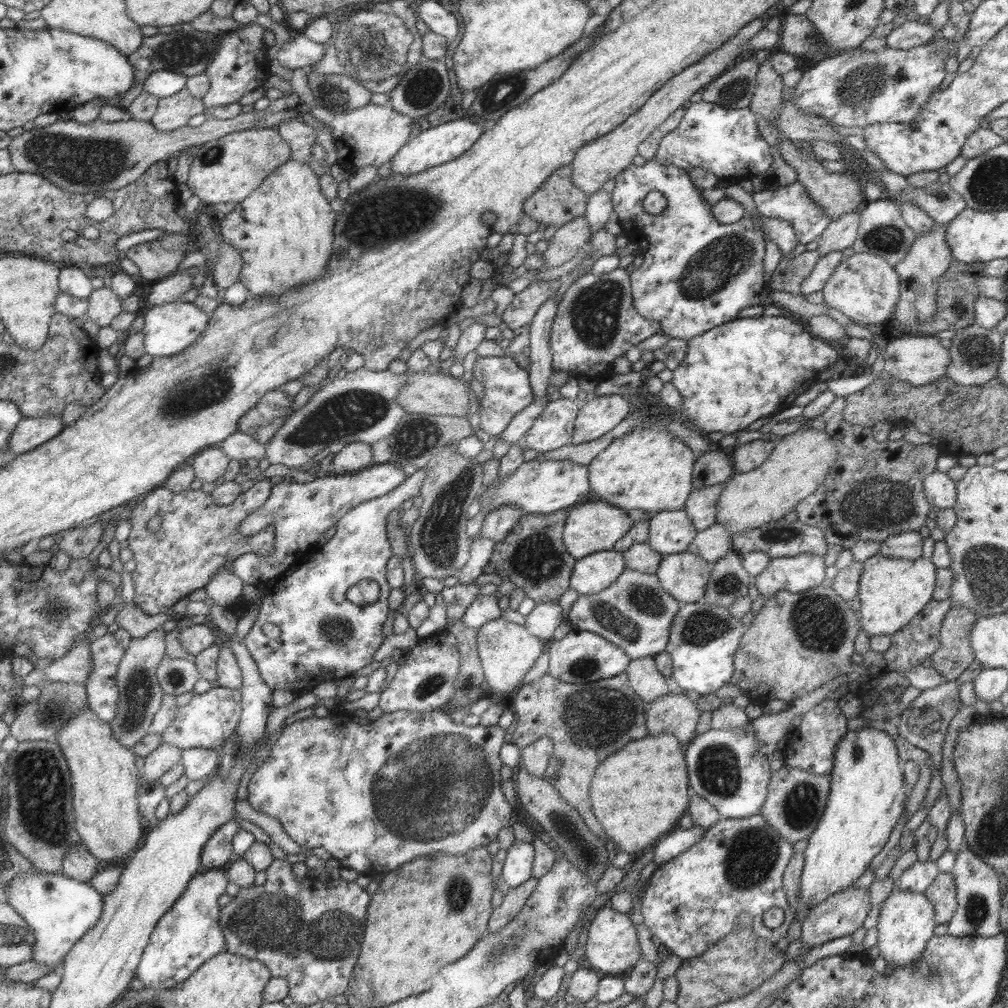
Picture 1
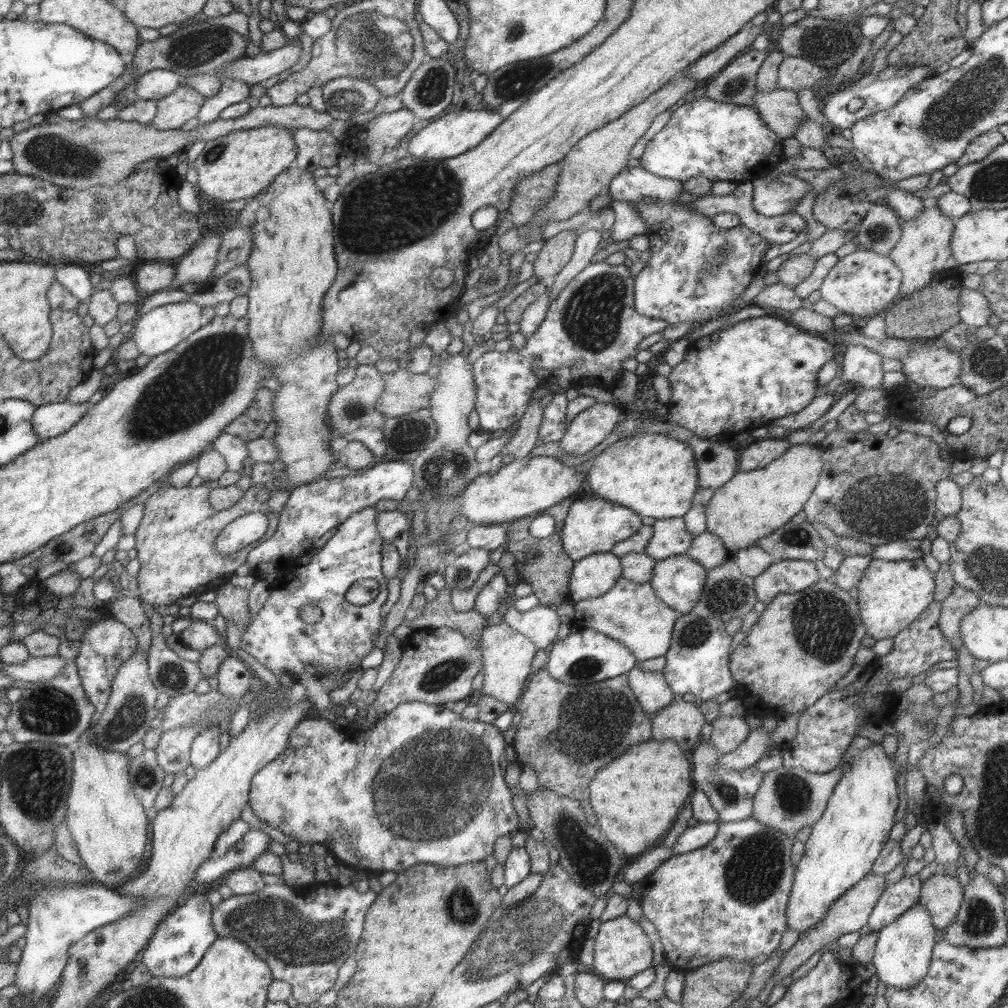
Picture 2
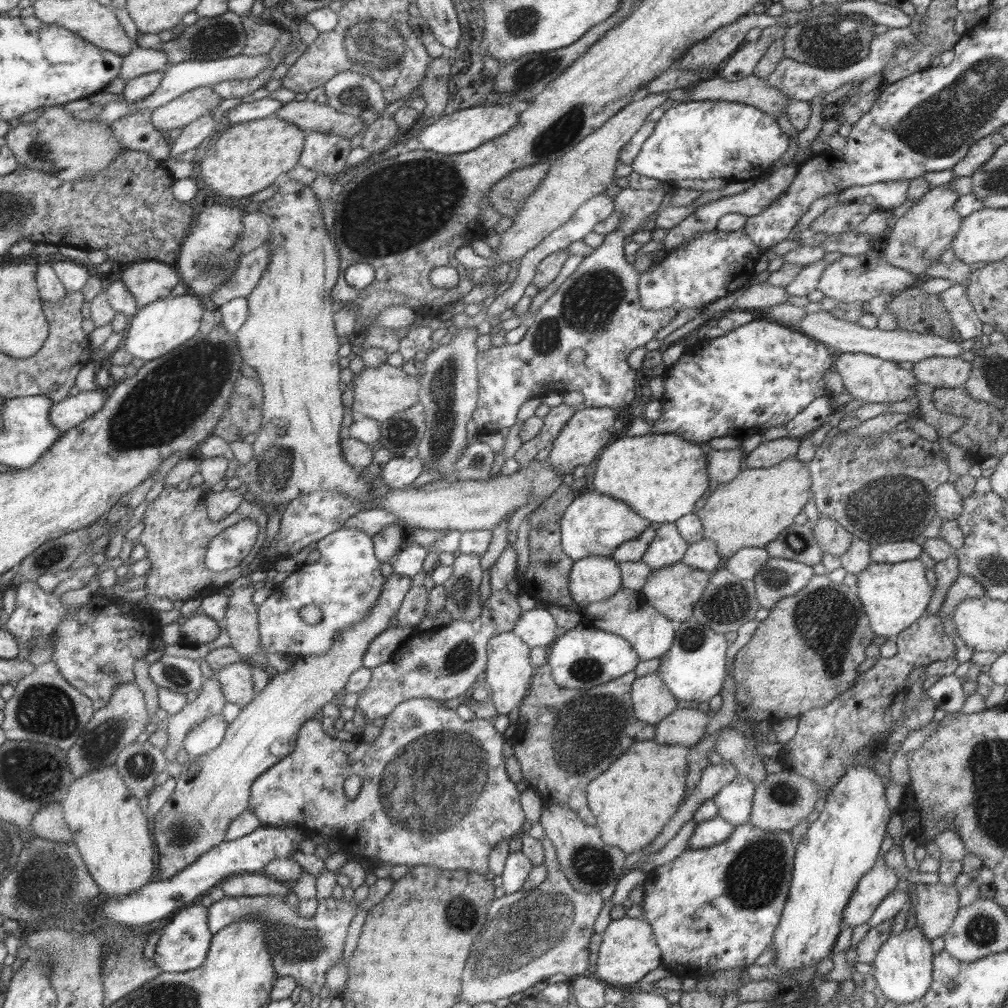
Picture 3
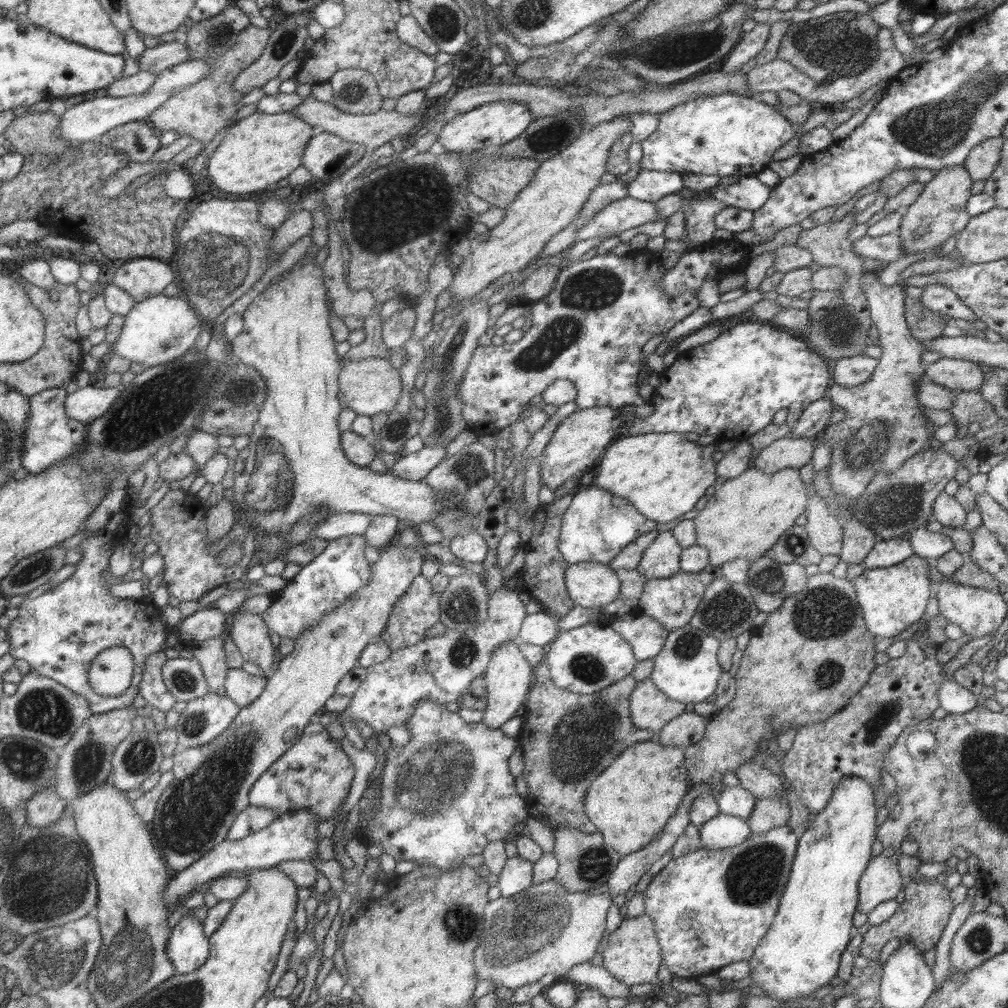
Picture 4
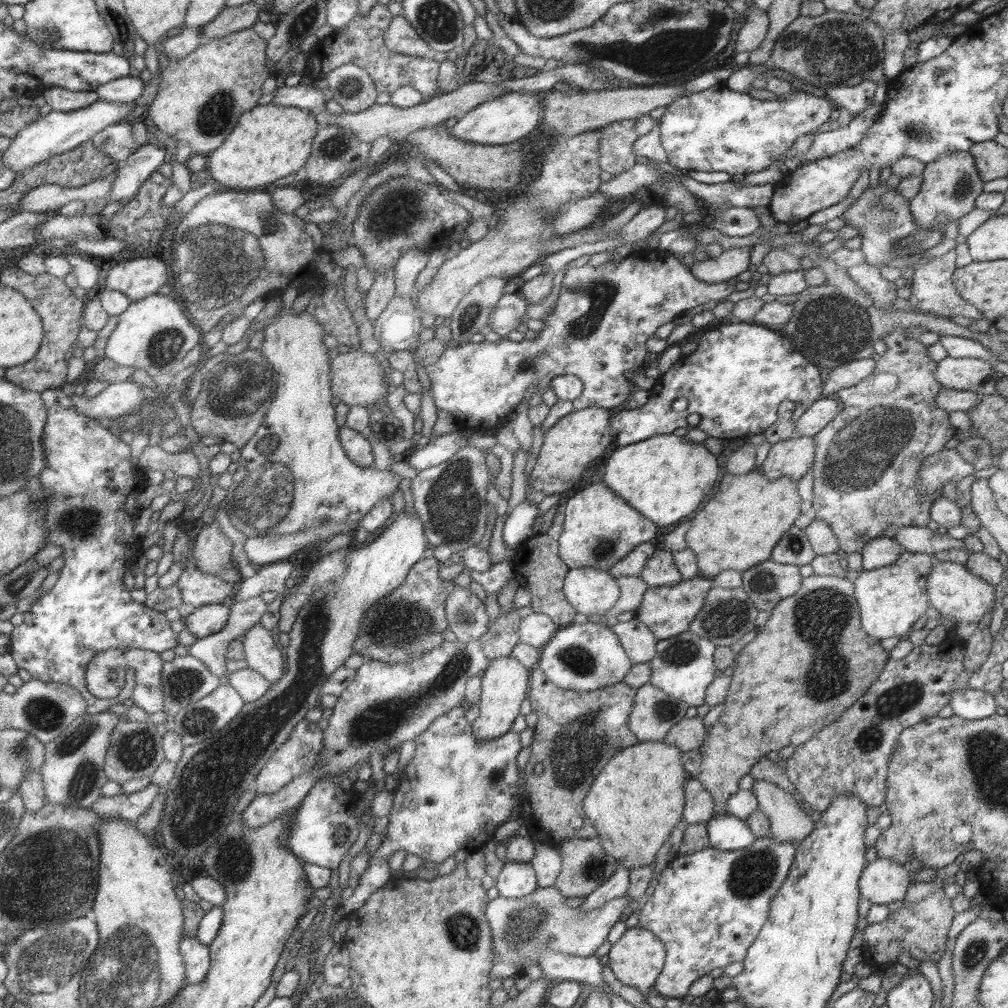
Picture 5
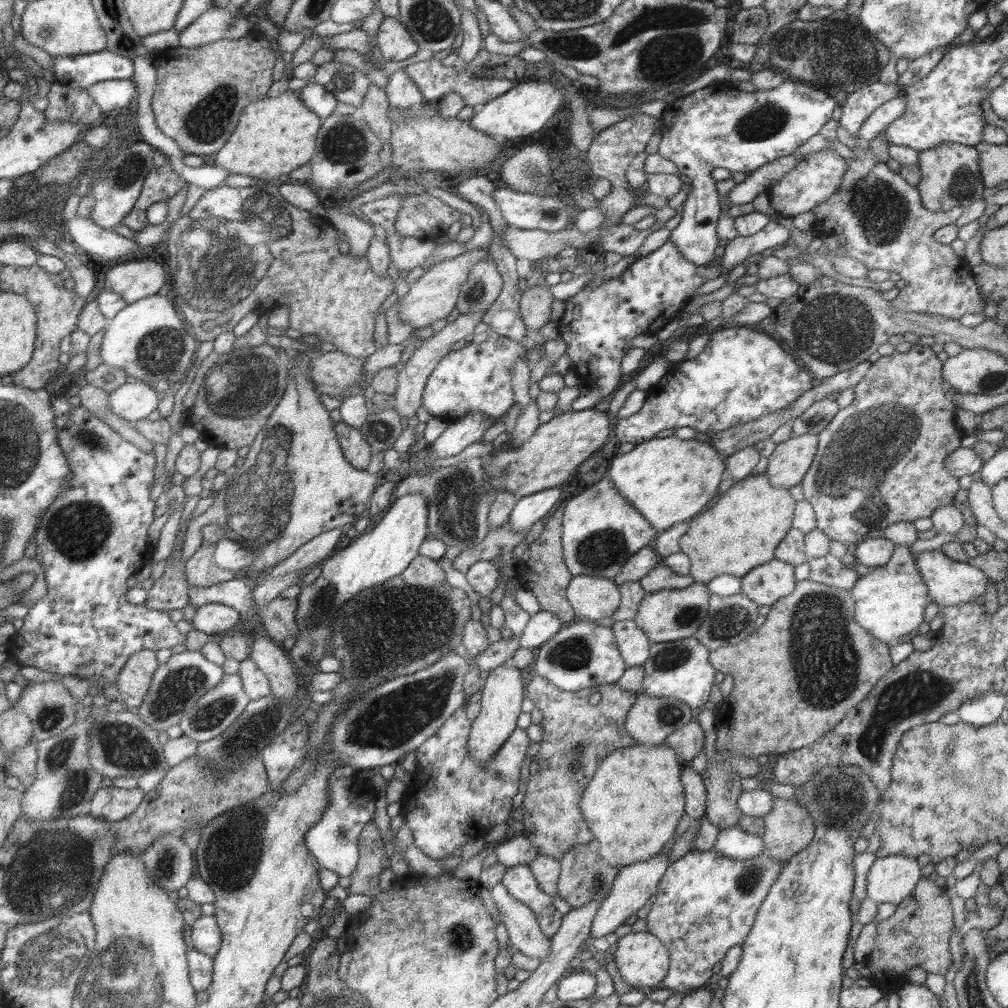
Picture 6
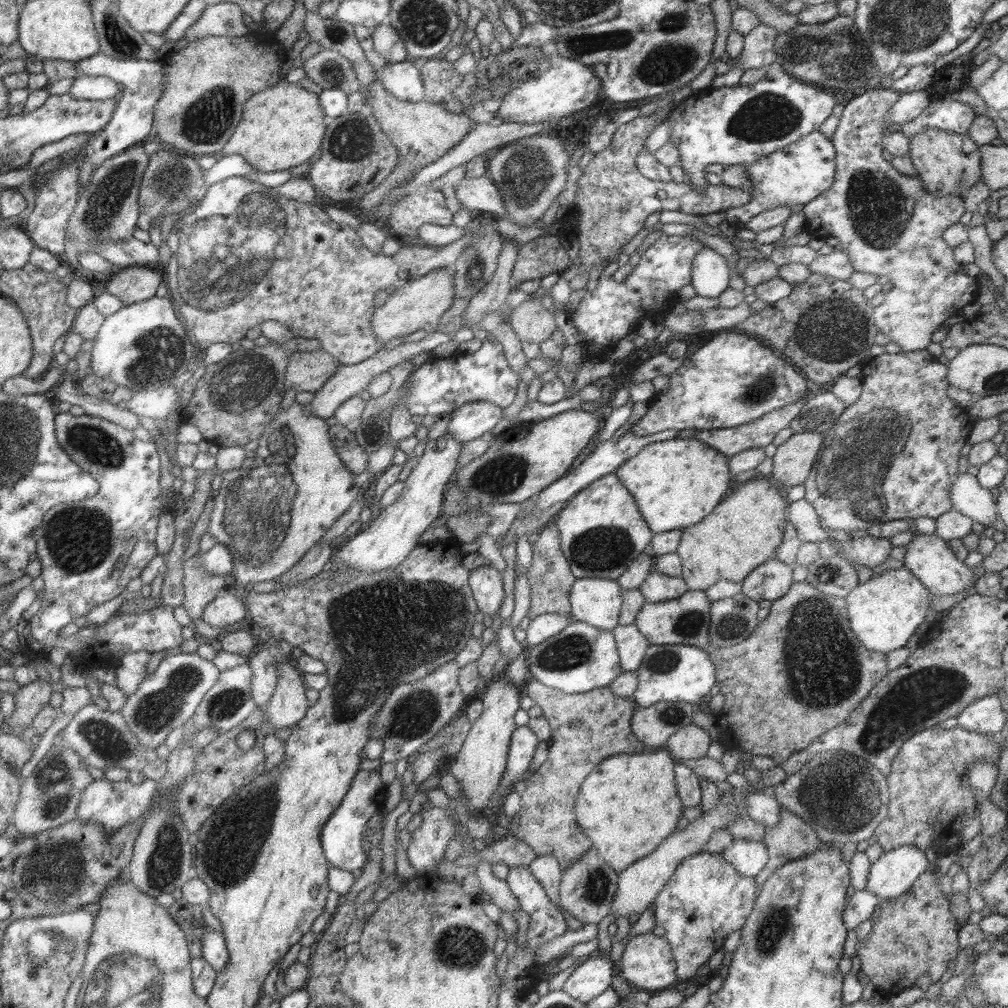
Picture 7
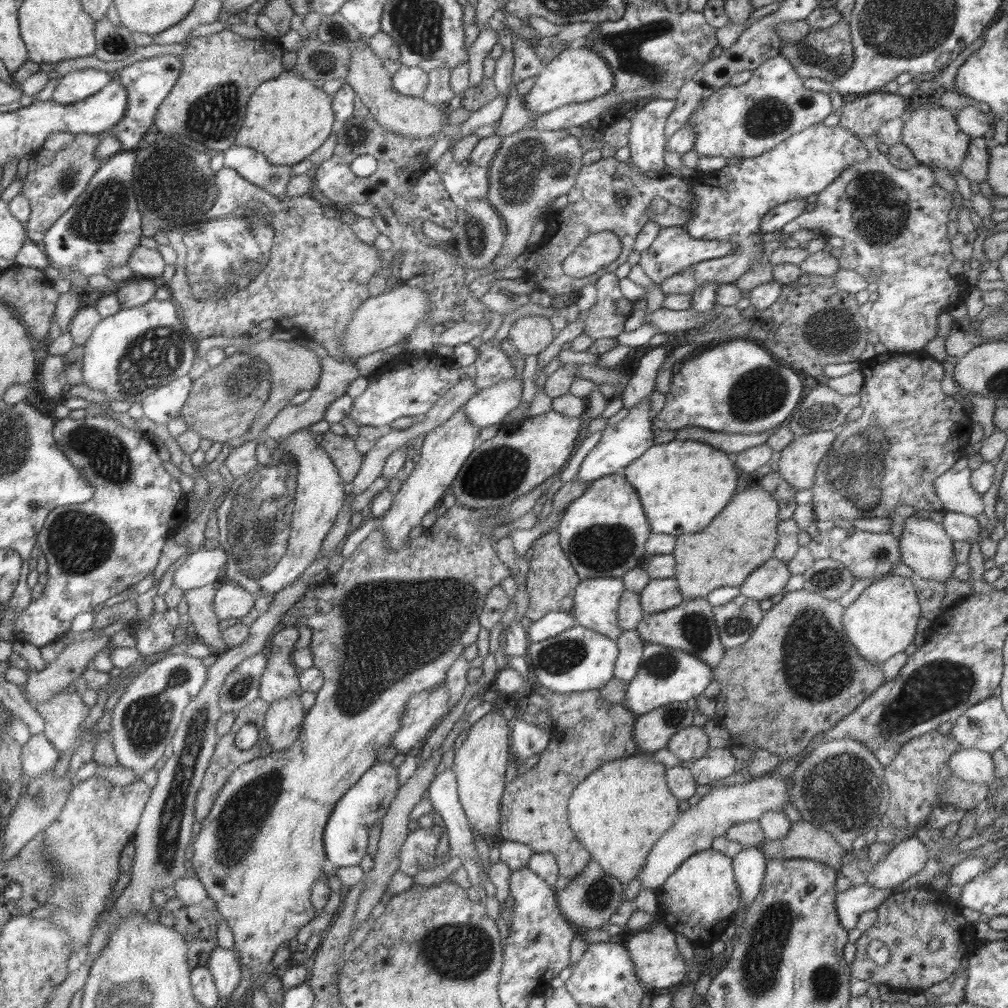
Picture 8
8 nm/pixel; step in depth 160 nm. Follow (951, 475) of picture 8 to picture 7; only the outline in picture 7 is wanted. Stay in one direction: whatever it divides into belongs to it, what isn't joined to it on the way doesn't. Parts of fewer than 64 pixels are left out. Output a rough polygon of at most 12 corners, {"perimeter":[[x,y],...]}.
{"perimeter":[[968,473],[950,488],[953,510],[985,527],[997,517],[991,492]]}

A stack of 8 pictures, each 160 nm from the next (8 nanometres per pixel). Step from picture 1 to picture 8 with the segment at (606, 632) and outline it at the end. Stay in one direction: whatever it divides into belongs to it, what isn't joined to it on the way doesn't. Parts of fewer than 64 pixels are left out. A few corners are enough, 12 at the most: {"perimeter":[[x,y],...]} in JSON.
{"perimeter":[[633,630],[615,641],[613,676],[629,682],[639,670],[645,645]]}

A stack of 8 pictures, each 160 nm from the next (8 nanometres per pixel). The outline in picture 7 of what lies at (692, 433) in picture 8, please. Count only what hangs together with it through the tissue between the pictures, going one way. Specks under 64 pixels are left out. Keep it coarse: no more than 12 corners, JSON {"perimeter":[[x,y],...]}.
{"perimeter":[[805,401],[736,427],[695,430],[725,458],[764,448]]}

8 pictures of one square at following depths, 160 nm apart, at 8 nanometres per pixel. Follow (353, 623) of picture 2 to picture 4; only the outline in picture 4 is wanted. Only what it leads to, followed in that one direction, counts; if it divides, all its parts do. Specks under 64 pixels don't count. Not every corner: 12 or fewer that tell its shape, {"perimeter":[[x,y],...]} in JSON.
{"perimeter":[[363,535],[327,541],[261,613],[294,641],[370,579]]}

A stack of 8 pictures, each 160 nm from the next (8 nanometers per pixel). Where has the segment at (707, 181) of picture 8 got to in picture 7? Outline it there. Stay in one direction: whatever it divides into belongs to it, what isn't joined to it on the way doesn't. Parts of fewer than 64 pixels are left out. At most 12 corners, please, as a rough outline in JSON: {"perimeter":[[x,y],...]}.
{"perimeter":[[814,130],[747,166],[753,191],[720,230],[807,204],[834,181],[834,148]]}

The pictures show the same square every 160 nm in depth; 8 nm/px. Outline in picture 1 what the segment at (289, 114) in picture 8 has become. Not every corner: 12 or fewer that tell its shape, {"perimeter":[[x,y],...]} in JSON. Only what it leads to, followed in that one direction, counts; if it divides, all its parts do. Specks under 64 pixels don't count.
{"perimeter":[[273,127],[192,151],[187,188],[205,210],[240,203],[289,145]]}

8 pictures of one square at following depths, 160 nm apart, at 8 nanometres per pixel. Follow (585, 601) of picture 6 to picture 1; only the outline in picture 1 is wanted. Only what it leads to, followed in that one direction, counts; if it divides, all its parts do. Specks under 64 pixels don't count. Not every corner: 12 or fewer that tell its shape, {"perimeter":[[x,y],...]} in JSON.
{"perimeter":[[600,550],[575,561],[569,589],[605,590],[625,568],[622,553]]}

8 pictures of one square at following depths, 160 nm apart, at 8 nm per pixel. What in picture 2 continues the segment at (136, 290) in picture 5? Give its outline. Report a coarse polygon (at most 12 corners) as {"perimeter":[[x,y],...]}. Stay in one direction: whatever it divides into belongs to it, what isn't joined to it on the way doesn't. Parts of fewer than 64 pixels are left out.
{"perimeter":[[142,262],[132,277],[139,303],[168,288],[173,263]]}

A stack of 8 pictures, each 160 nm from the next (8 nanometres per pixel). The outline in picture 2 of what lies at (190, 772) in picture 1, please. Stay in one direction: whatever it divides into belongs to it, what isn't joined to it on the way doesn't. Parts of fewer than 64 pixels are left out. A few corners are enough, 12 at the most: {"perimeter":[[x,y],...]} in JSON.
{"perimeter":[[207,727],[192,740],[188,764],[209,766],[219,752],[221,728]]}

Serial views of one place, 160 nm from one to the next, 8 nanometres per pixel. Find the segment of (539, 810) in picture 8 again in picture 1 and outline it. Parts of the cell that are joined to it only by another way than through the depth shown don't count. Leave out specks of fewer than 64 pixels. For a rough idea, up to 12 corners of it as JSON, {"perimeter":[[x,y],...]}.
{"perimeter":[[545,673],[506,703],[509,742],[553,741],[542,778],[605,838],[595,766],[648,734],[627,675]]}

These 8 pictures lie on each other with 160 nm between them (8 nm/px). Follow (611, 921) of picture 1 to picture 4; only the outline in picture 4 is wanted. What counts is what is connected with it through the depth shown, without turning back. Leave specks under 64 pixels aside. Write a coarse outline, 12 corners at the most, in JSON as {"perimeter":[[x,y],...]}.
{"perimeter":[[625,917],[606,936],[602,967],[628,987],[657,982],[651,917]]}

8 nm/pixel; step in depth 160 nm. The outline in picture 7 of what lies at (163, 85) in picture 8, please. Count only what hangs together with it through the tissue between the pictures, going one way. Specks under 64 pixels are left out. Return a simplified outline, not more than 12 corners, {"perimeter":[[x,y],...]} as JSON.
{"perimeter":[[96,52],[74,68],[122,86],[111,119],[85,144],[97,168],[153,133],[158,60]]}

